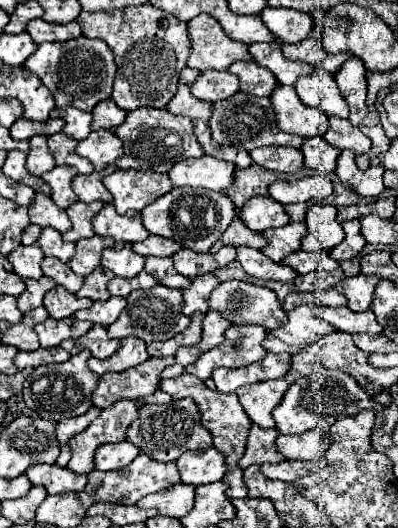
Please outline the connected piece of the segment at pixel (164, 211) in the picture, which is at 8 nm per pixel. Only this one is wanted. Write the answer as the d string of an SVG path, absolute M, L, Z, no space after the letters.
M172 189L170 193L162 195L154 205L142 209L142 223L152 235L160 235L194 251L208 251L212 243L216 243L230 221L234 219L234 203L222 191L208 191L208 189Z

